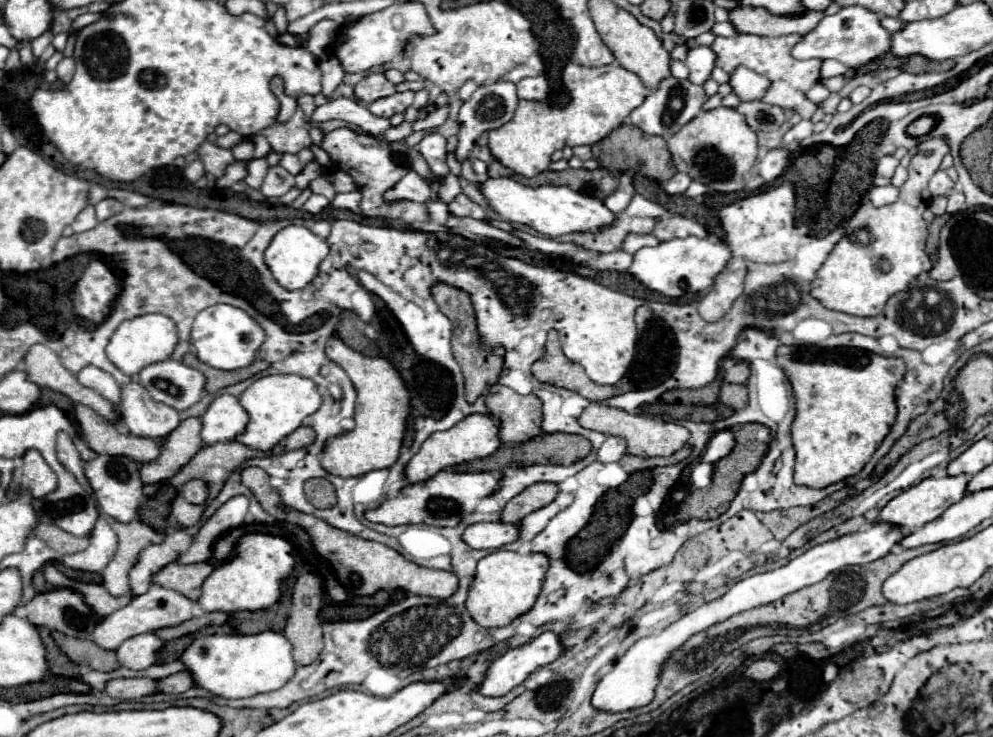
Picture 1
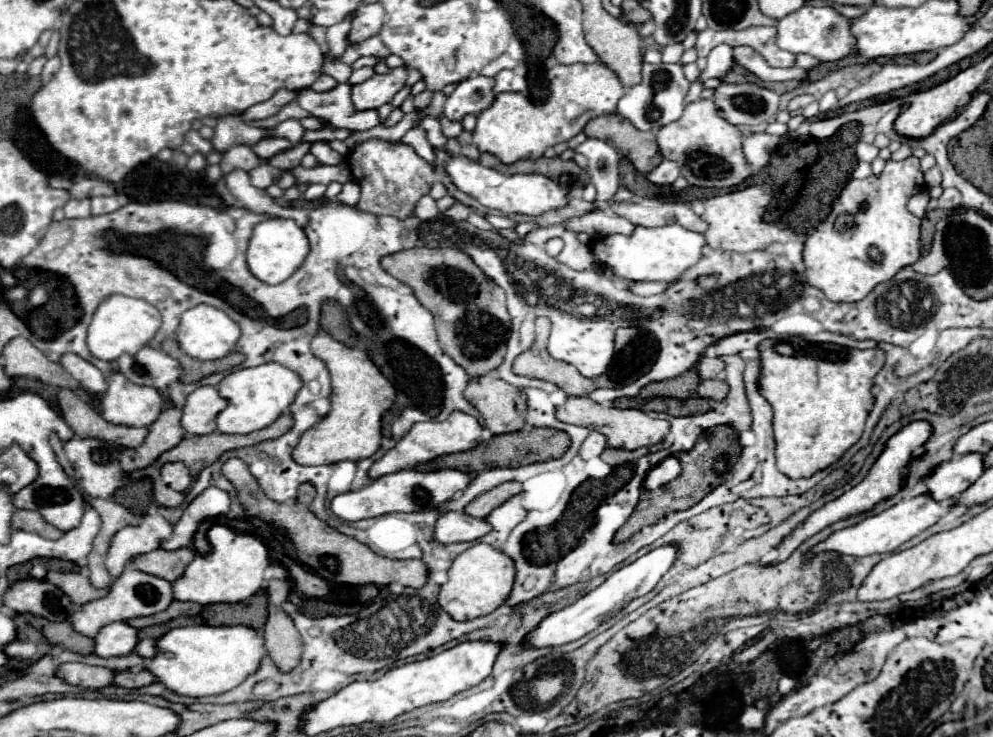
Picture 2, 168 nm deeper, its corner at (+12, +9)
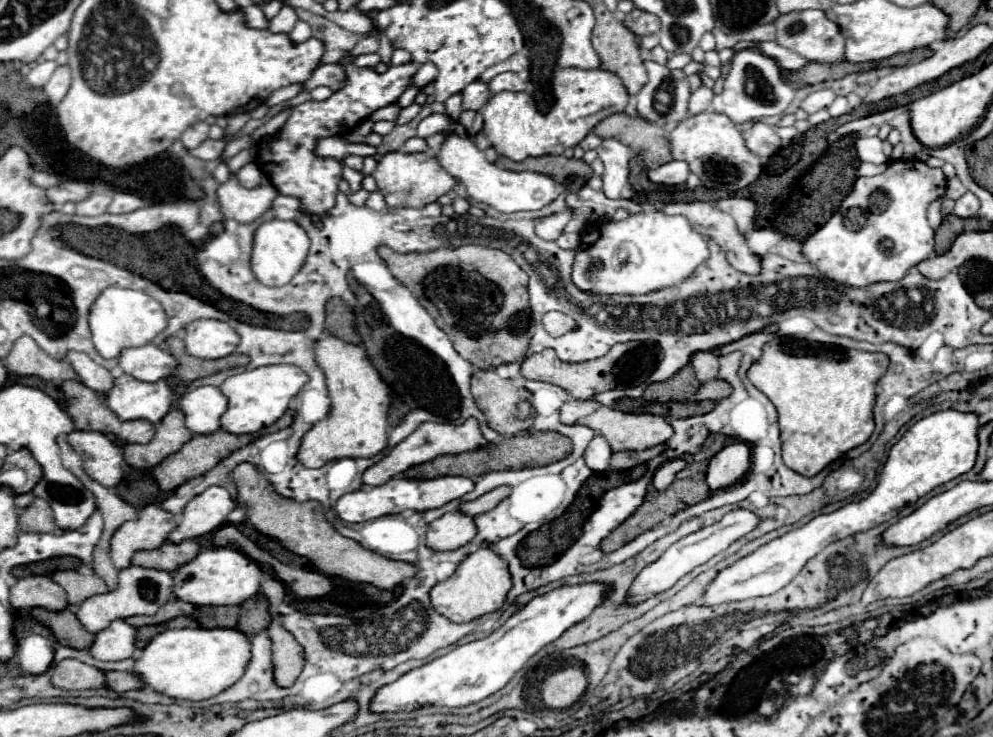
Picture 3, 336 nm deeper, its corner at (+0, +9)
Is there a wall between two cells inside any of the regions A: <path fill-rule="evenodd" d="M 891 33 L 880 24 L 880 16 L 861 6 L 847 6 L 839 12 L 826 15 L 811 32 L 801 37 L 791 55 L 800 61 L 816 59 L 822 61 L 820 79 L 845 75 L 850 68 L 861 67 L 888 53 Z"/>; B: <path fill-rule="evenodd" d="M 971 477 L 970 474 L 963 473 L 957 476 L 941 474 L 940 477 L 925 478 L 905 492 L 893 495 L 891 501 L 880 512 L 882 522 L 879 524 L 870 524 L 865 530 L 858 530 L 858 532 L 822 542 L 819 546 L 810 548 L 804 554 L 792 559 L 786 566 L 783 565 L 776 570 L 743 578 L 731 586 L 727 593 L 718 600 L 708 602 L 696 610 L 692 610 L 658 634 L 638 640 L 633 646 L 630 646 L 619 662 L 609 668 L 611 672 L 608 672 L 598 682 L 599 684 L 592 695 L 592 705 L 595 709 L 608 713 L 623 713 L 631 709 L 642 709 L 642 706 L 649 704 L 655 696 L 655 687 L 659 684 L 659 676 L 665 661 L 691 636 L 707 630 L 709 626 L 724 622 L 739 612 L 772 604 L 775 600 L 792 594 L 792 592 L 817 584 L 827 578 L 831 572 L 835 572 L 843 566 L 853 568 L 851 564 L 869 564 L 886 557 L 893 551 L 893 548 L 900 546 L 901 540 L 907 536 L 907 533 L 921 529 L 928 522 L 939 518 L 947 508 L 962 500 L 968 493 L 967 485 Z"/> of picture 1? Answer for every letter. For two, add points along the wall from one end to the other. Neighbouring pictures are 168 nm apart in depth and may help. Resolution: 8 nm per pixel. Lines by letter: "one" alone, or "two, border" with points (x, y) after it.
A: two, border (822, 61), (827, 58), (838, 60), (848, 68)
B: two, border (882, 521), (887, 521), (909, 531)

